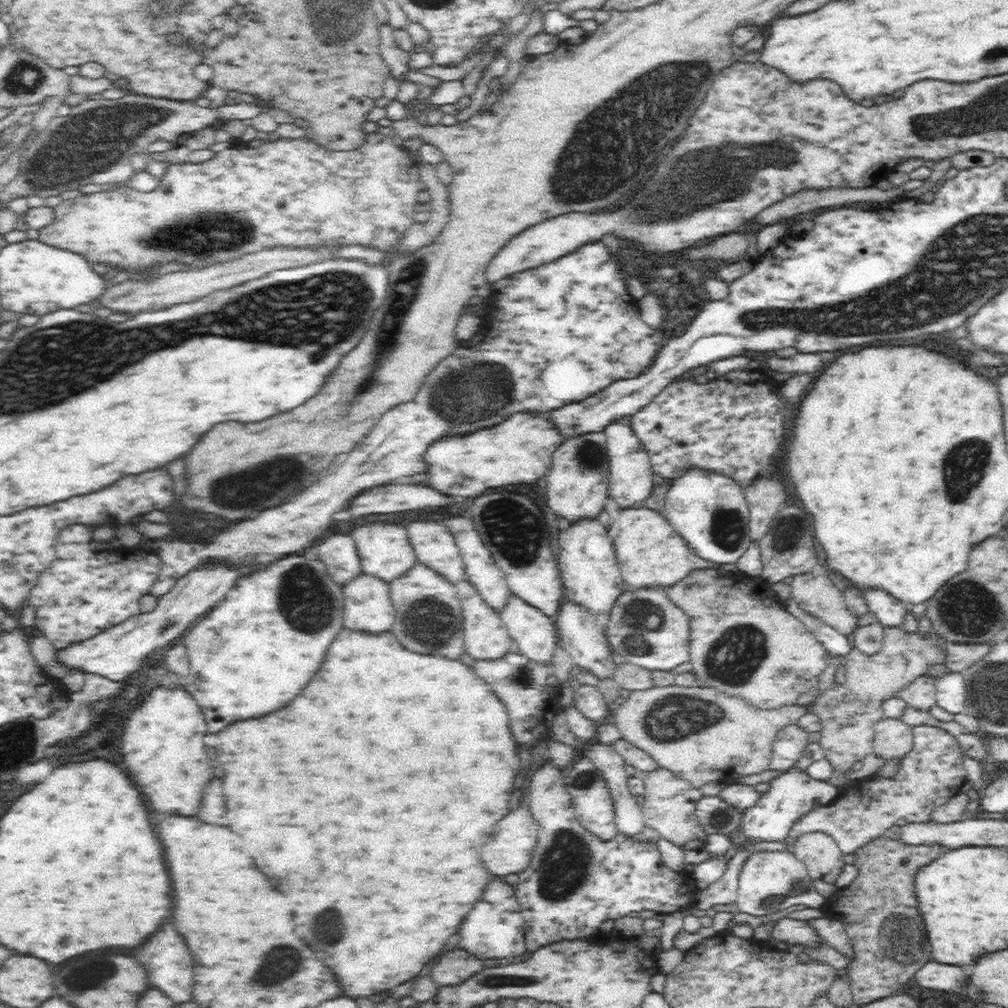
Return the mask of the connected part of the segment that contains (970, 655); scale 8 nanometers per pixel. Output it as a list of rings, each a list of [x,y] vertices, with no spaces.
[[[946,642],[943,658],[945,671],[955,672],[964,678],[964,672],[976,662],[982,661],[991,646],[992,644],[986,643]]]

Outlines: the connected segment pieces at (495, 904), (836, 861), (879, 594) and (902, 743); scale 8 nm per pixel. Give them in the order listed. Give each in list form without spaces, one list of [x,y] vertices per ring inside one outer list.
[[[502,882],[490,884],[486,888],[484,896],[480,898],[480,902],[476,902],[472,914],[464,920],[464,926],[460,928],[459,949],[472,953],[480,960],[522,956],[528,950],[525,946],[525,936],[502,936],[502,934],[510,934],[512,930],[518,930],[518,928],[512,928],[514,924],[506,924],[506,922],[510,922],[510,918],[518,918],[518,914],[521,914],[521,908],[514,890]]]
[[[812,832],[794,842],[793,854],[807,868],[809,877],[836,885],[846,866],[844,853],[829,834]]]
[[[868,590],[863,595],[870,612],[884,628],[900,628],[906,620],[907,607],[881,590]]]
[[[883,717],[873,725],[872,730],[872,752],[884,762],[901,762],[914,748],[912,727],[904,720]]]

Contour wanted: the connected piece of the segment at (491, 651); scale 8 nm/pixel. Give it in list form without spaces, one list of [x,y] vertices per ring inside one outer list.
[[[464,579],[456,584],[457,599],[461,606],[461,636],[465,650],[465,660],[474,661],[499,661],[506,654],[515,652],[514,642],[509,637],[500,613],[494,612],[476,589]]]

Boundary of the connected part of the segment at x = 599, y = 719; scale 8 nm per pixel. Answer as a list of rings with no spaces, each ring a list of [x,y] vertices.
[[[580,685],[574,693],[574,707],[586,720],[591,720],[597,727],[604,724],[606,716],[611,712],[596,686]]]

